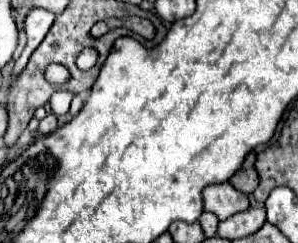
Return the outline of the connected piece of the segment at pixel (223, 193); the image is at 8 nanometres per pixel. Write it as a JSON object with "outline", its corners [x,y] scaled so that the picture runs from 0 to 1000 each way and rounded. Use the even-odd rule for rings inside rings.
{"outline":[[[768,749],[755,757],[708,757],[681,782],[681,848],[695,872],[715,872],[735,905],[755,905],[795,872],[836,856],[836,823],[802,782],[775,774]]]}

